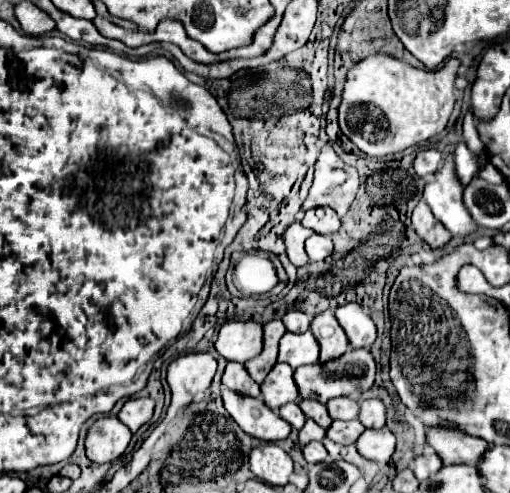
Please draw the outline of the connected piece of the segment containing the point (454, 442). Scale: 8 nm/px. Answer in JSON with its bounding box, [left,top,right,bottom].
[427,428,489,464]

